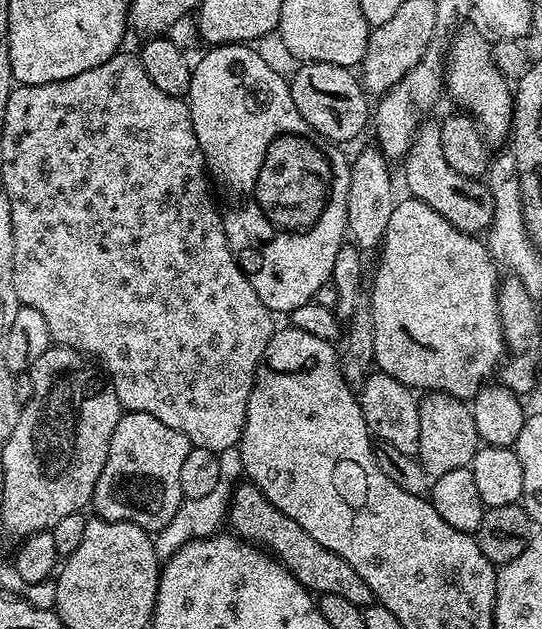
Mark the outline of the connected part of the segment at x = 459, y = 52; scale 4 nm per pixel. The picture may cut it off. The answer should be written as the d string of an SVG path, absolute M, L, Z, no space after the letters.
M464 29L446 49L444 87L447 96L457 101L459 108L473 117L489 142L509 140L512 132L512 103L514 89L498 71L492 58L492 45L476 29Z

